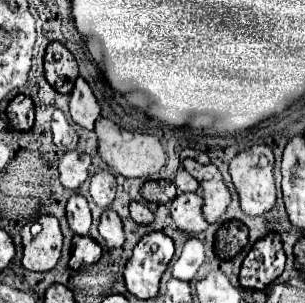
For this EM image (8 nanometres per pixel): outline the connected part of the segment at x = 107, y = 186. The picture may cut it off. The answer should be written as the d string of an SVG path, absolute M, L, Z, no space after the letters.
M100 171L100 173L94 173L92 179L90 179L90 195L92 195L92 201L102 207L102 209L108 209L110 203L114 201L114 195L116 195L116 179L110 171Z

